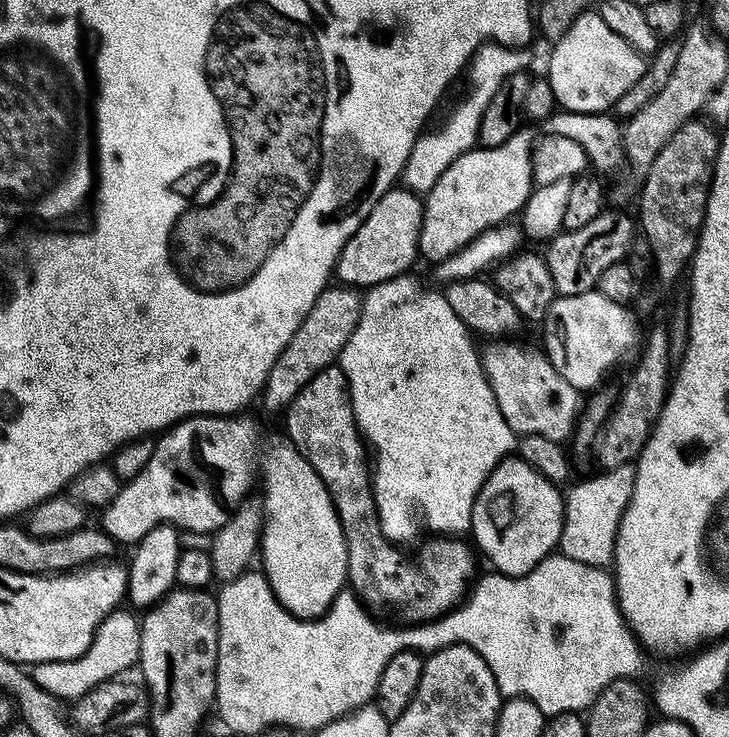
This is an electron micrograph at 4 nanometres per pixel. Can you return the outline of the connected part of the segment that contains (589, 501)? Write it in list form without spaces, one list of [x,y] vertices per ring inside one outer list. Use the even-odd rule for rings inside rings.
[[[623,464],[617,468],[609,468],[604,476],[592,476],[589,480],[580,480],[564,496],[564,525],[560,535],[559,551],[563,555],[574,558],[574,562],[586,562],[586,566],[608,568],[614,554],[614,542],[618,534],[618,526],[622,522],[622,514],[632,497],[632,487],[636,477],[636,469],[632,464]]]

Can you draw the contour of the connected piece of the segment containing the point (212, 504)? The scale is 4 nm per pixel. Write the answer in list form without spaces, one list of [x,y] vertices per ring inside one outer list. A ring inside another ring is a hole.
[[[233,414],[227,416],[190,416],[187,420],[181,420],[179,424],[172,425],[156,440],[156,449],[154,455],[150,457],[150,462],[146,462],[146,470],[142,470],[130,481],[127,481],[121,487],[120,493],[114,497],[109,503],[108,507],[103,509],[102,527],[107,536],[111,536],[113,540],[119,542],[121,545],[127,546],[135,545],[136,541],[149,532],[155,524],[170,524],[177,530],[186,530],[192,532],[202,532],[207,534],[215,533],[217,528],[222,527],[228,520],[230,510],[235,509],[237,505],[245,499],[244,496],[248,492],[248,487],[252,484],[252,471],[256,468],[256,455],[260,452],[260,432],[256,429],[256,424],[252,420],[247,420],[244,414]]]

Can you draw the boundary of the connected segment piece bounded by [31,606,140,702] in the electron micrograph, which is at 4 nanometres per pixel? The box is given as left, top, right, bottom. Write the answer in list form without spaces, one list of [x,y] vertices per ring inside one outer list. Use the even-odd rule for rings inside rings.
[[[121,606],[111,612],[97,626],[92,645],[73,660],[52,660],[31,669],[34,682],[61,702],[75,702],[85,696],[94,686],[125,675],[127,668],[135,669],[140,659],[140,620],[135,611]],[[128,611],[128,612],[127,612]],[[136,615],[136,616],[135,616]]]

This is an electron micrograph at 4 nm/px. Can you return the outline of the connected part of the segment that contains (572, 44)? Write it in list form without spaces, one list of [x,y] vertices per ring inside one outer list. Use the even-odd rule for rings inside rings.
[[[592,10],[583,12],[565,36],[555,41],[553,48],[556,49],[548,60],[546,79],[550,86],[554,86],[554,98],[565,112],[604,112],[611,109],[616,100],[622,98],[622,94],[626,94],[634,82],[638,82],[646,67],[645,57],[635,52],[622,38],[618,38],[618,34],[614,34],[614,30],[610,30],[610,26],[606,26],[600,15]]]

